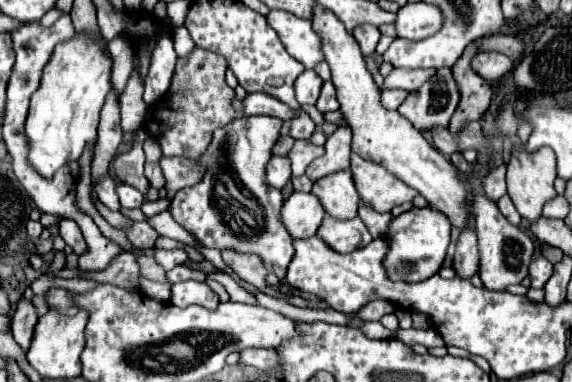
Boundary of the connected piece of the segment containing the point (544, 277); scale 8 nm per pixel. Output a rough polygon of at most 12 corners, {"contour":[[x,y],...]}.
{"contour":[[544,256],[528,266],[532,288],[544,288],[554,268]]}

